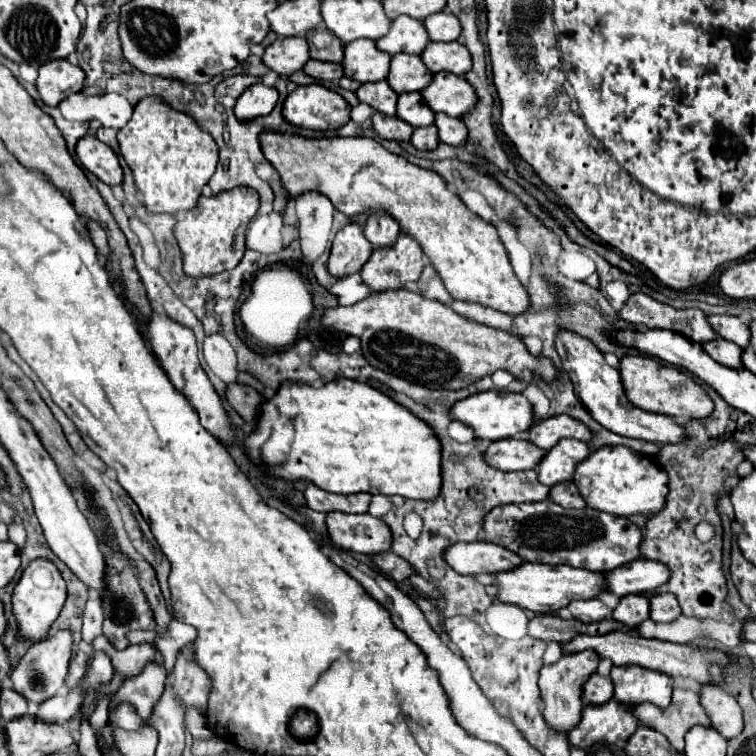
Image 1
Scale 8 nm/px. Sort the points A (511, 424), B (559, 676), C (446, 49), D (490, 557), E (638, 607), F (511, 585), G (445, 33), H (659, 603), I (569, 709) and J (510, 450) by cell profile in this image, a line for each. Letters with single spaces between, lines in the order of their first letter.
A
B I
C
D
E
F
G
H
J

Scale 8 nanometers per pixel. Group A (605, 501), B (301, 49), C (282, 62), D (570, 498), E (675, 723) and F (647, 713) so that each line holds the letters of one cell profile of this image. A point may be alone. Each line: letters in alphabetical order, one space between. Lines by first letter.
A
B C
D
E F

